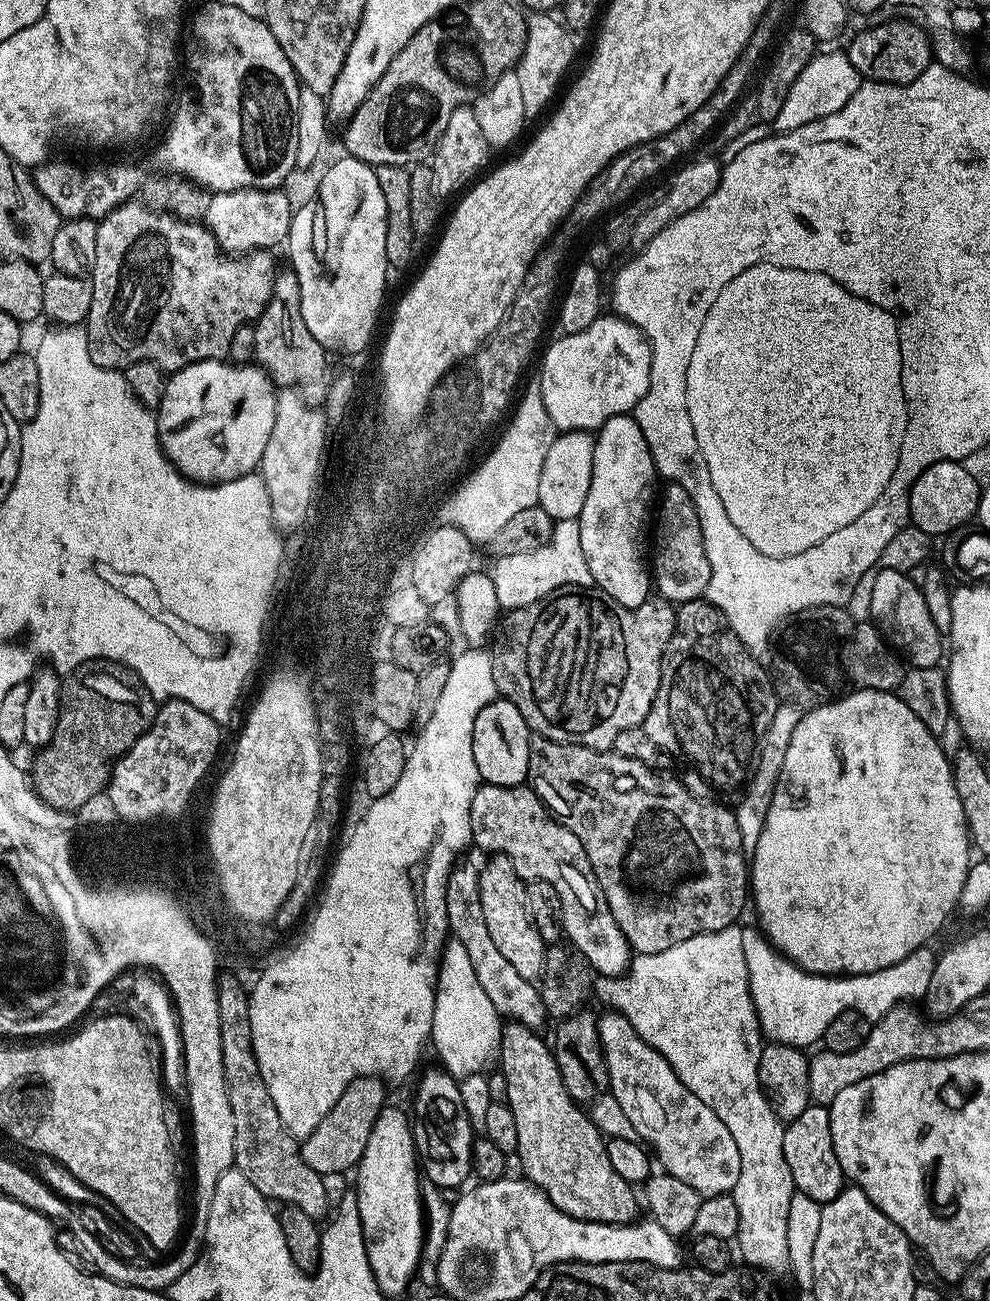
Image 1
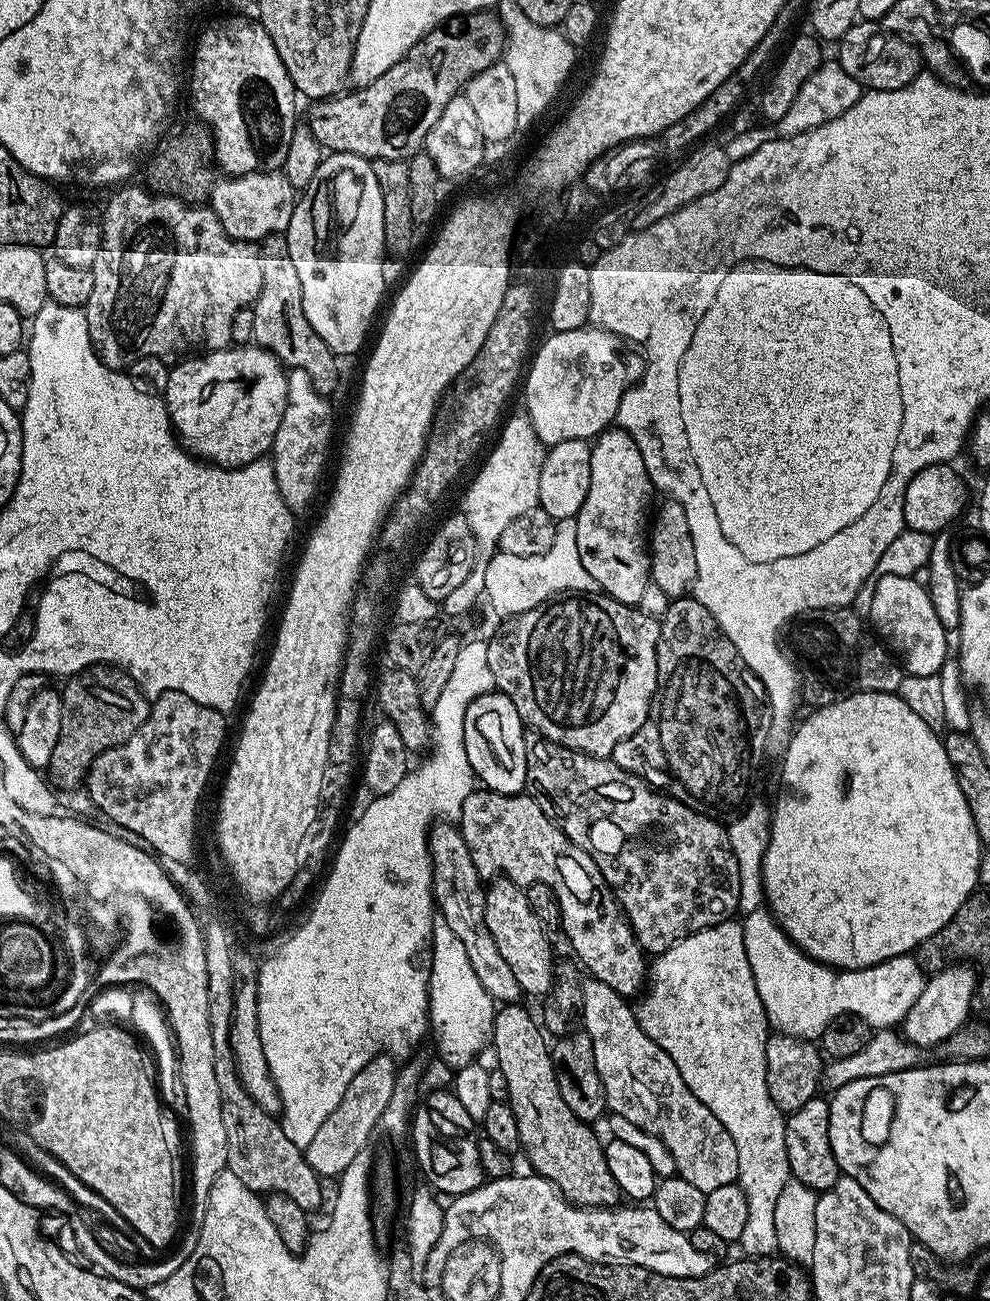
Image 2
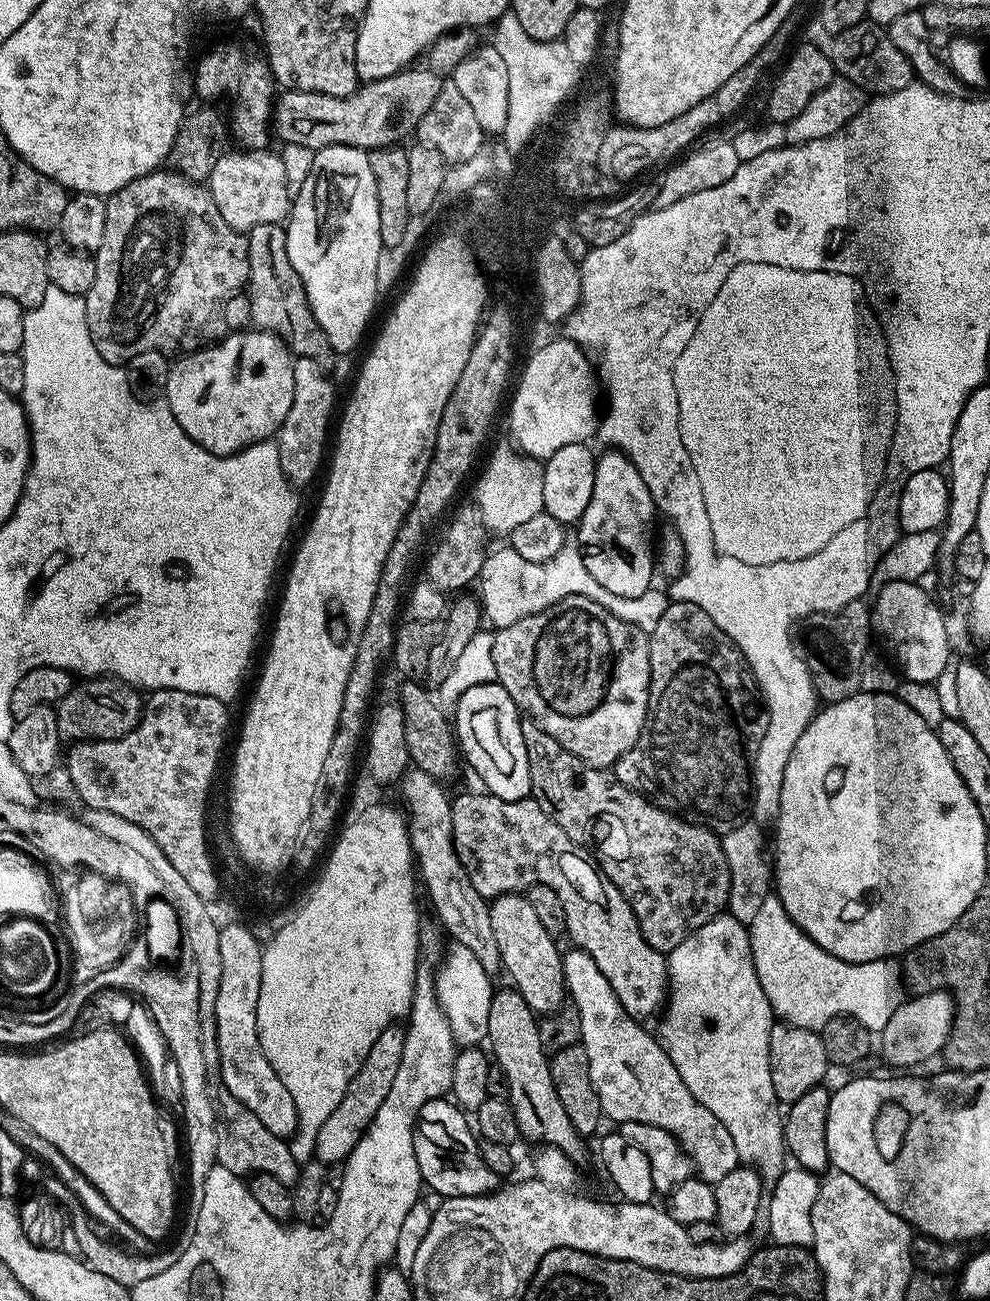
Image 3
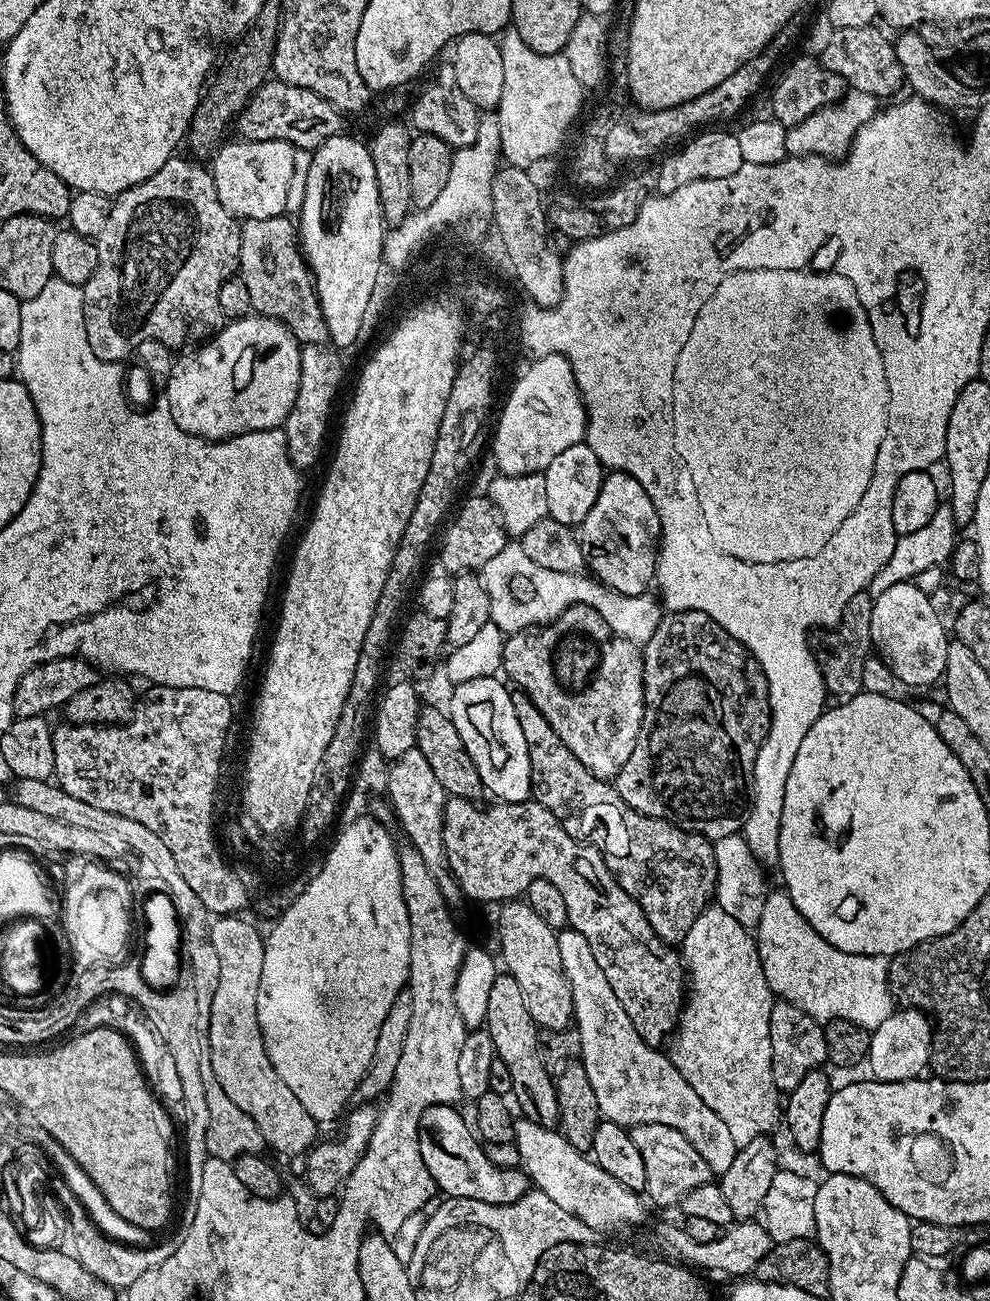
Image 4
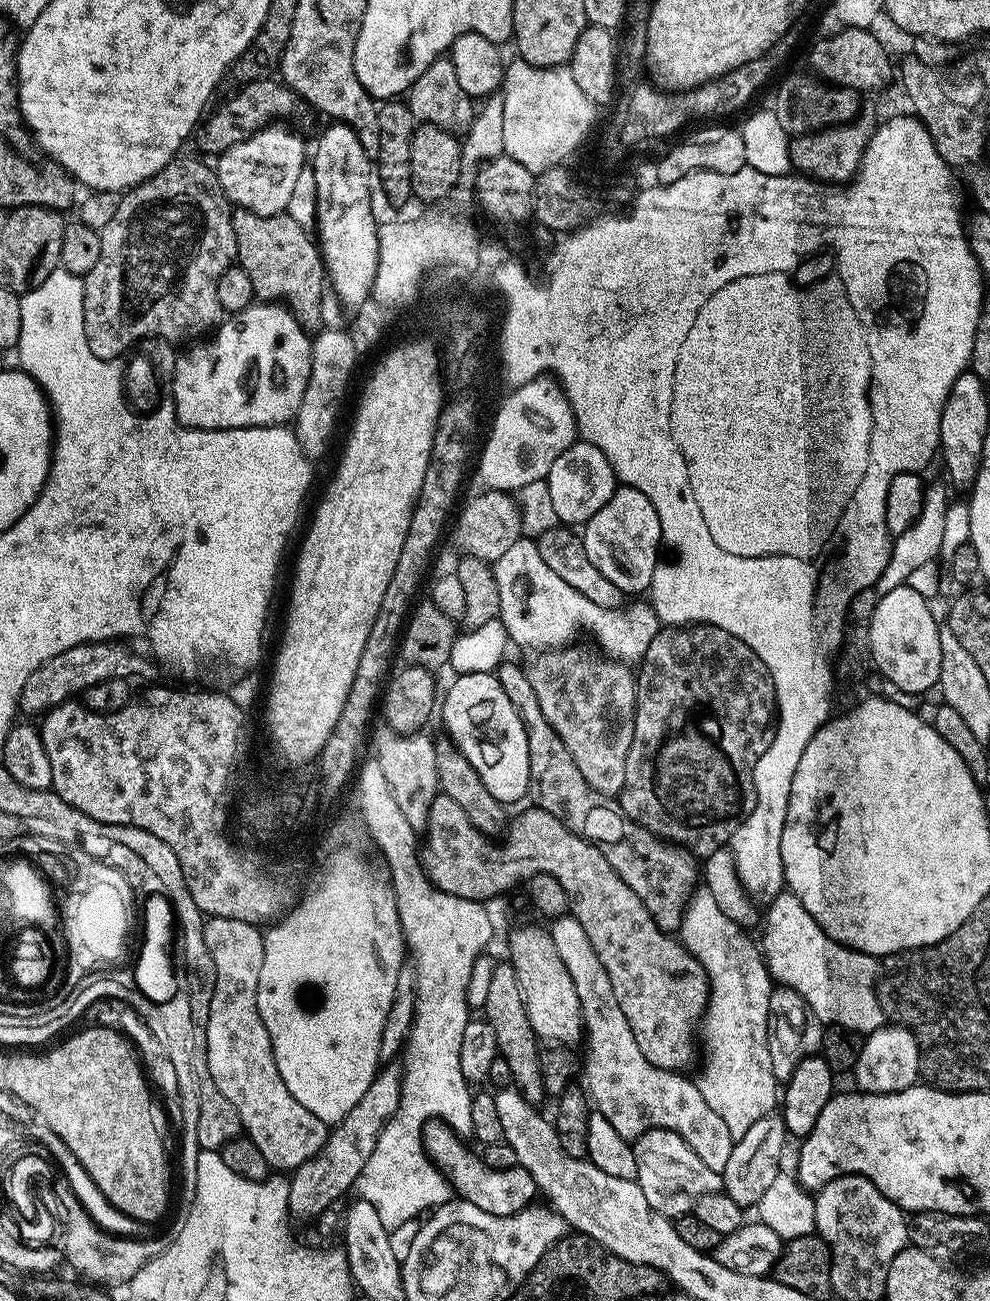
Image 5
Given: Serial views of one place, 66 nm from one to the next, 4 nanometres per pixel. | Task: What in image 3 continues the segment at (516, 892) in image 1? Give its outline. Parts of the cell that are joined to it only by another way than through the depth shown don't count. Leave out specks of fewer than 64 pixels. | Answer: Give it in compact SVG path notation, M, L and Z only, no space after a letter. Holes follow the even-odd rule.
M509 894L497 896L490 904L490 926L494 929L494 939L498 941L500 963L516 991L526 998L537 1014L557 1012L566 1000L564 986L564 958L561 949L556 949L557 941L542 927L542 922L534 915L527 895Z

